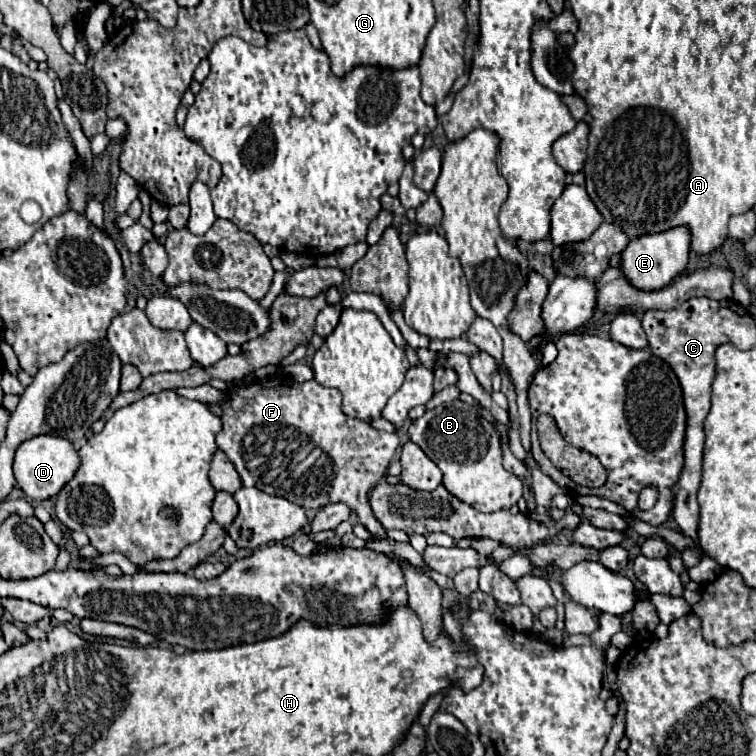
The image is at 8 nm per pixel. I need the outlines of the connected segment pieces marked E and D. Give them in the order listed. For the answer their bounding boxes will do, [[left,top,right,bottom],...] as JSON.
[[620,227,690,291],[14,435,80,499]]

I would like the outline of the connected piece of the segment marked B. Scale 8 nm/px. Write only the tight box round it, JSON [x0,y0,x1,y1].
[408,399,524,513]

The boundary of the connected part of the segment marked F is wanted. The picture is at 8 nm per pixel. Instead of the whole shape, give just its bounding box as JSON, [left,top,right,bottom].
[216,373,398,539]

